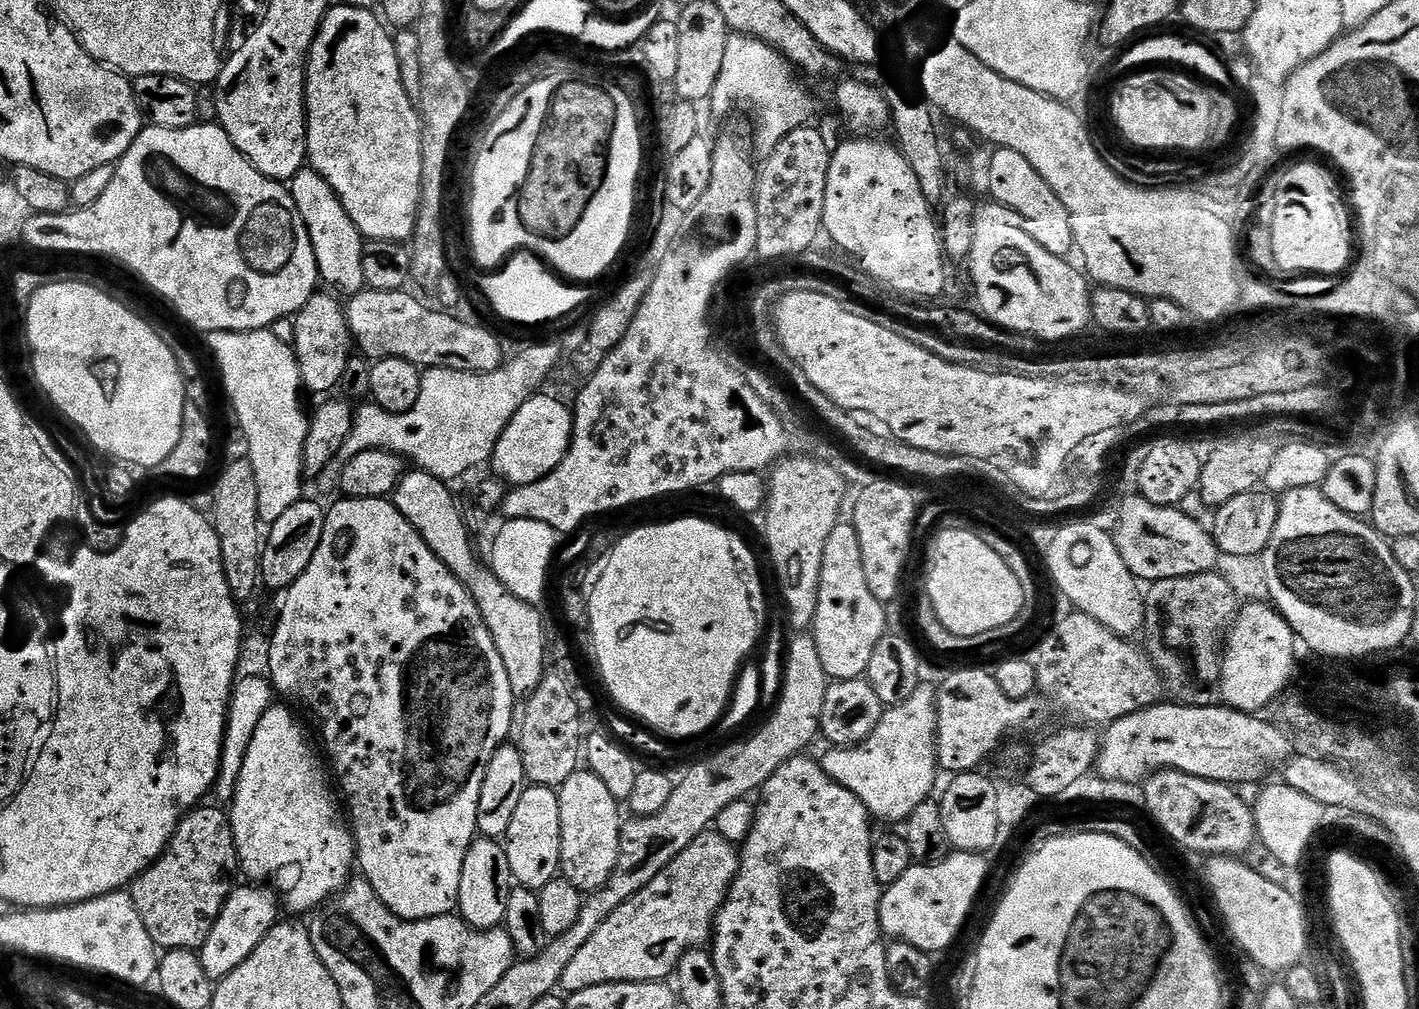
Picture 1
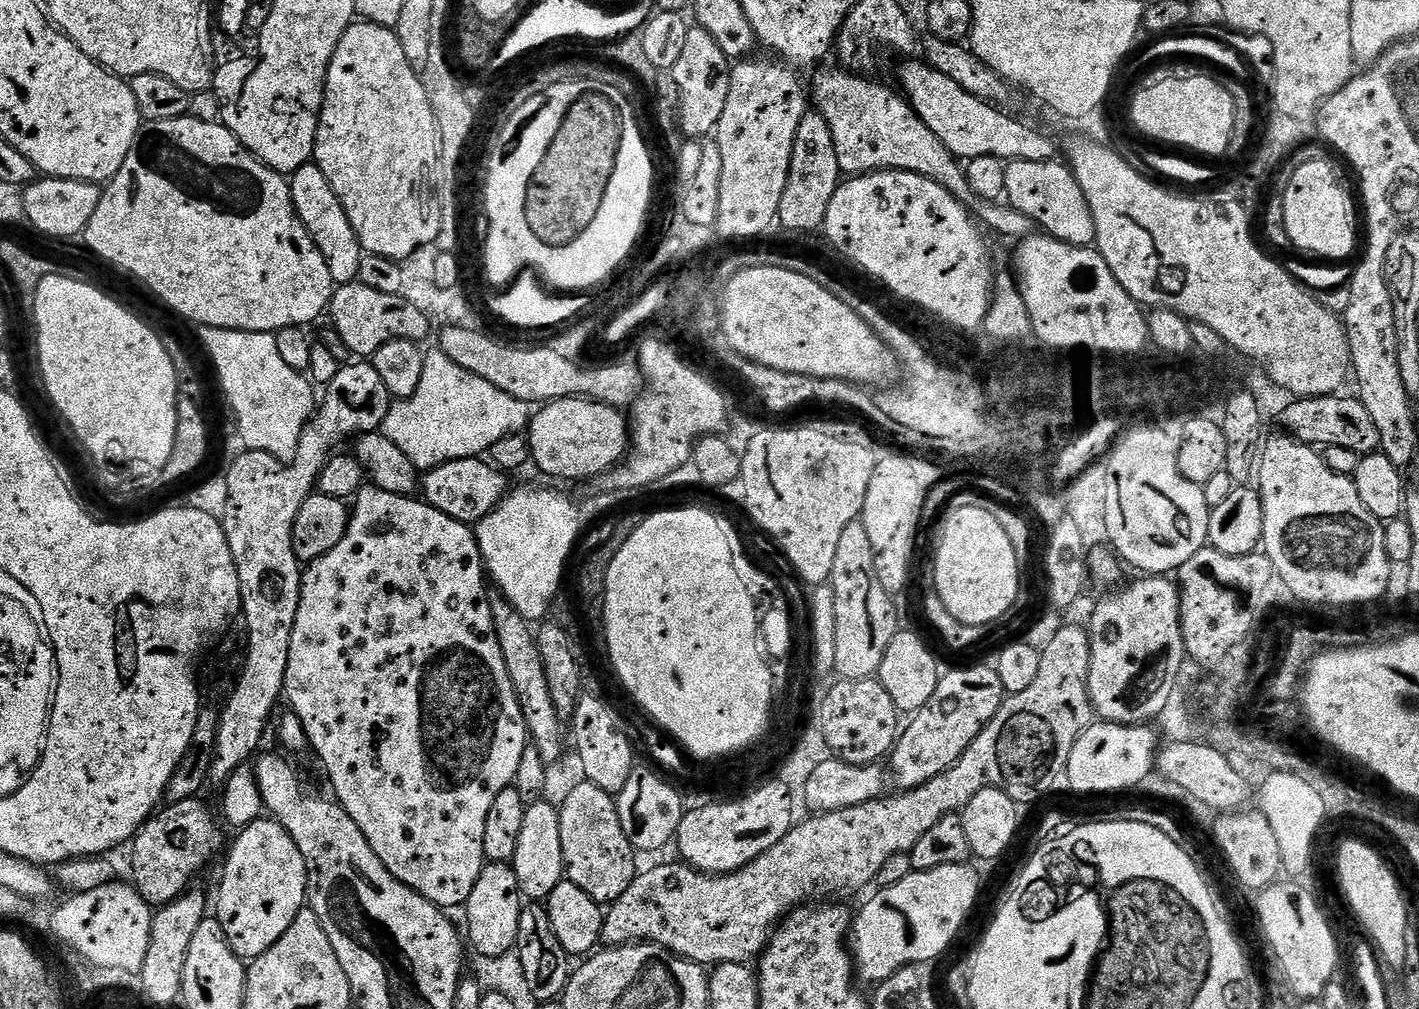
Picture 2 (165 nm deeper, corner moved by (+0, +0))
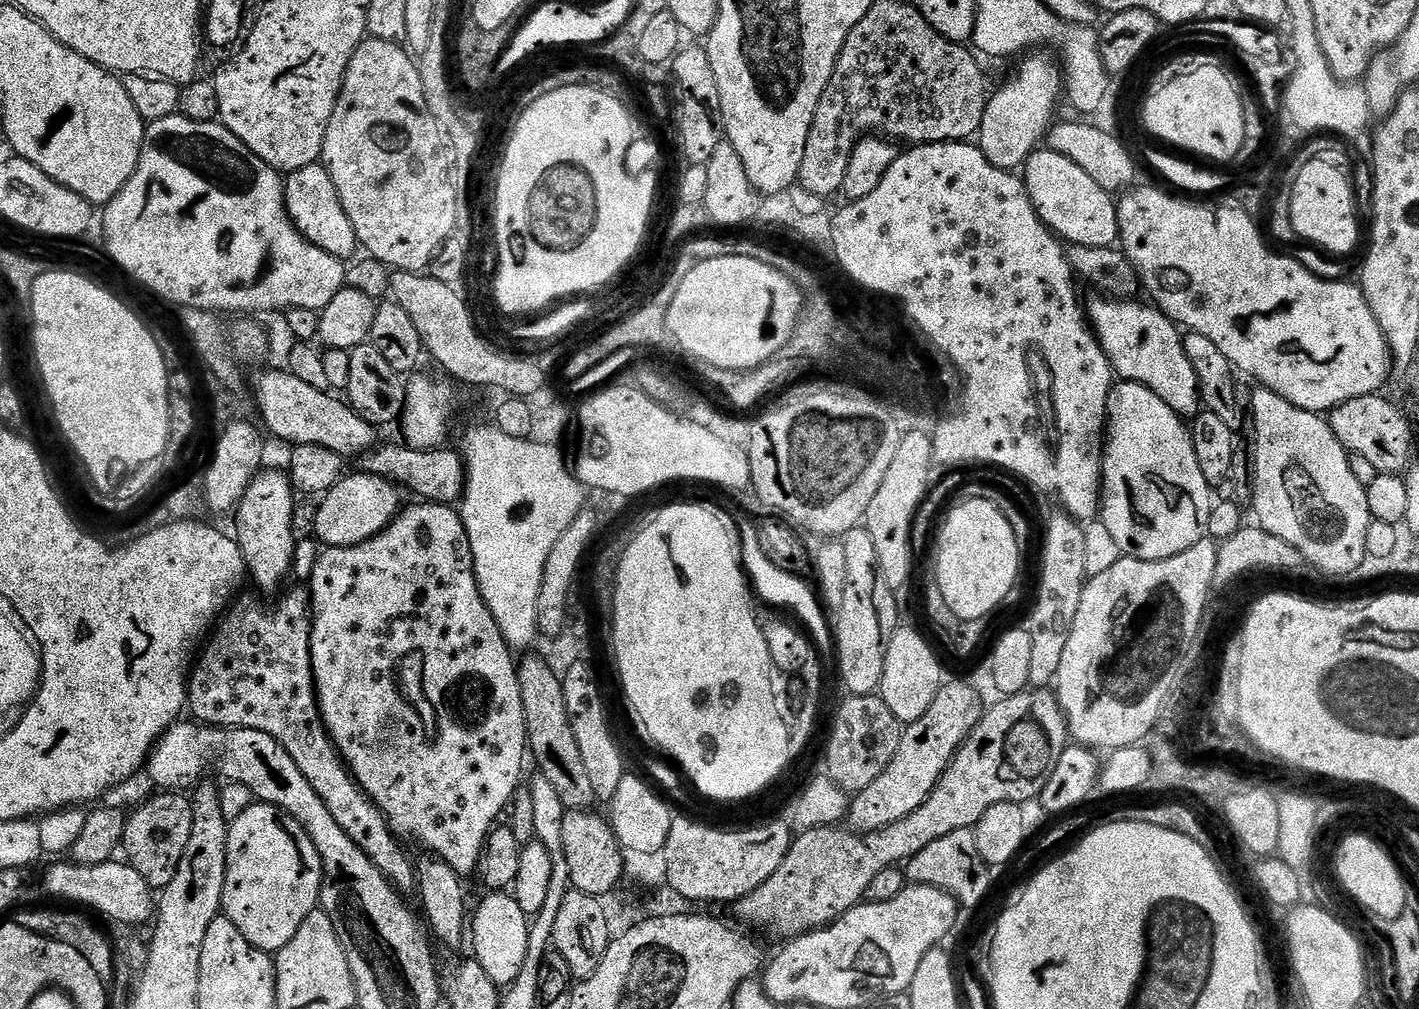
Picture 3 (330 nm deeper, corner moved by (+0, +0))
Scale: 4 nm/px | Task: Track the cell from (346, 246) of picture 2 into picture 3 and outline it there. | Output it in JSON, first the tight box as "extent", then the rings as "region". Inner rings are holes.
{"extent":[284,162,358,262],"region":[[[317,162],[306,166],[302,170],[291,173],[284,180],[284,204],[288,208],[288,216],[296,231],[305,240],[326,250],[326,254],[336,256],[345,262],[351,261],[357,255],[355,254],[358,252],[356,231],[350,218],[346,218],[346,210],[342,210],[338,190],[334,190],[334,182],[324,169],[323,163]]]}

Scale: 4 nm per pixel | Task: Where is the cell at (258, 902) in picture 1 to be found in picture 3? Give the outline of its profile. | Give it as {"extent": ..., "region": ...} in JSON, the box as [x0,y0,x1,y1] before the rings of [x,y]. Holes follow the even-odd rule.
{"extent":[220,802,324,954],"region":[[[254,802],[229,823],[226,842],[226,878],[220,903],[222,914],[230,918],[246,942],[250,942],[259,952],[269,954],[280,952],[282,946],[298,934],[298,926],[306,922],[310,913],[317,911],[324,877],[322,860],[306,830],[299,826],[287,828],[283,819],[285,817],[276,805]]]}

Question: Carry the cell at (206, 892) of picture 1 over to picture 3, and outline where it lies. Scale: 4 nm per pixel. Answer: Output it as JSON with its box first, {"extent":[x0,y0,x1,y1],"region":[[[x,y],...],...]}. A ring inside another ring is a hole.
{"extent":[122,794,192,890],"region":[[[156,794],[153,800],[145,802],[141,808],[131,809],[125,822],[122,852],[125,852],[127,863],[138,872],[153,890],[163,890],[170,886],[174,874],[178,870],[178,862],[182,862],[182,854],[190,842],[190,826],[192,825],[192,802],[184,794]]]}

